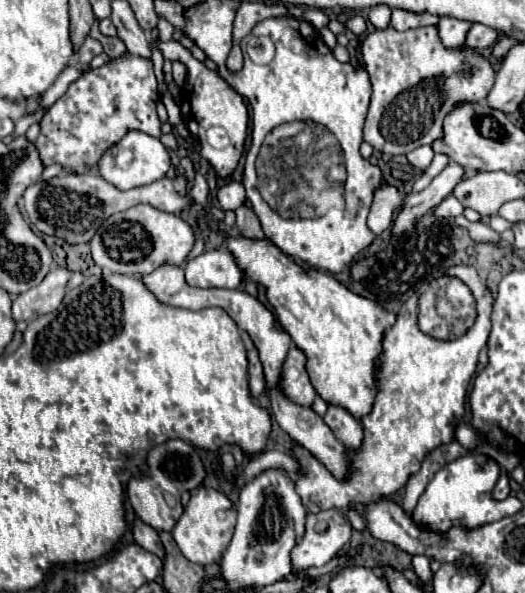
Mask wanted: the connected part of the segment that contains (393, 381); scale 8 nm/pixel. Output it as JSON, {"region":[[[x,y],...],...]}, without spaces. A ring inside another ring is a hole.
{"region":[[[456,265],[450,267],[446,271],[446,275],[450,277],[458,277],[462,283],[468,285],[468,289],[474,295],[476,301],[476,321],[474,325],[458,339],[452,341],[440,341],[434,339],[426,333],[420,331],[418,327],[418,299],[408,299],[400,313],[396,323],[392,325],[390,331],[386,331],[384,335],[384,343],[382,343],[382,355],[378,357],[380,361],[380,369],[376,373],[376,387],[378,387],[378,395],[374,399],[374,407],[368,415],[364,415],[360,419],[362,431],[364,431],[364,439],[362,445],[354,451],[350,451],[350,473],[346,479],[336,479],[318,459],[314,459],[314,455],[310,455],[302,445],[294,443],[292,445],[292,455],[300,465],[298,477],[294,481],[294,487],[304,503],[304,507],[310,513],[318,513],[318,511],[326,511],[326,509],[346,509],[354,503],[362,503],[368,505],[372,501],[380,501],[382,497],[390,497],[394,495],[398,489],[402,489],[408,481],[410,475],[414,475],[424,457],[444,445],[450,443],[454,439],[454,429],[456,425],[462,421],[464,417],[464,403],[466,403],[466,391],[468,391],[468,383],[472,379],[472,375],[476,373],[476,365],[478,365],[478,353],[480,349],[486,345],[488,335],[490,335],[490,313],[492,313],[492,295],[486,289],[486,285],[480,281],[480,277],[476,275],[474,267],[470,265]]]}

